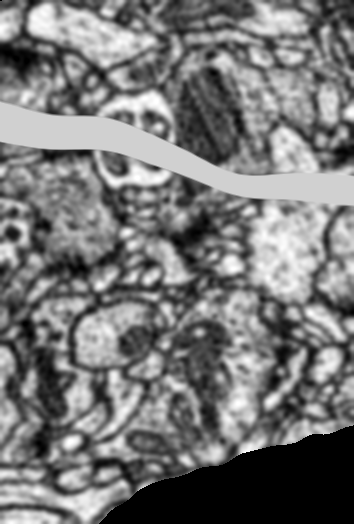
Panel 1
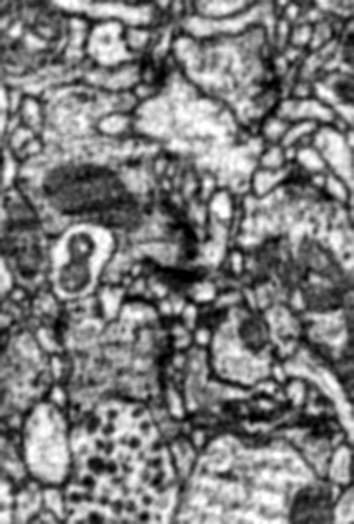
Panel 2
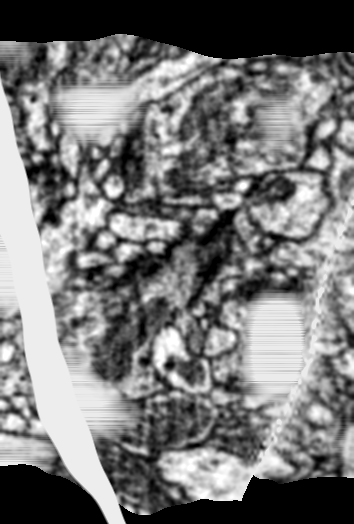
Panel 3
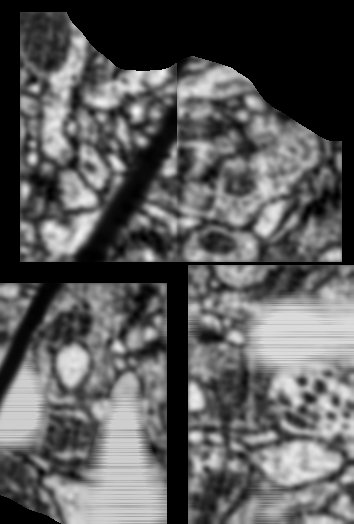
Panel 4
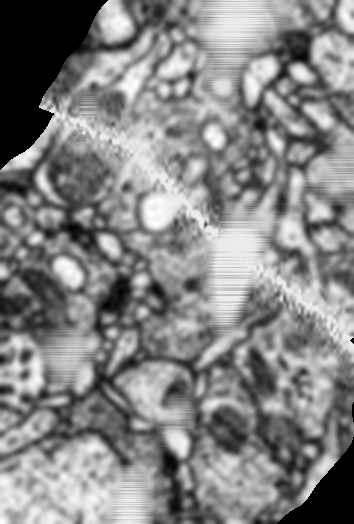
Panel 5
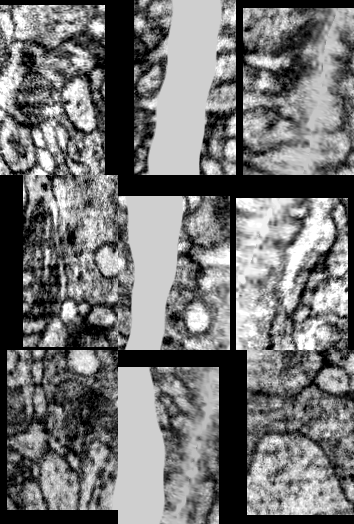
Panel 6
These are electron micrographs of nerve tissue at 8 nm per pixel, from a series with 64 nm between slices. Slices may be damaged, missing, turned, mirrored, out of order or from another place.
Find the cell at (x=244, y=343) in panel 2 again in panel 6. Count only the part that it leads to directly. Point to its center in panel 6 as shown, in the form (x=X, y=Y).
(x=280, y=362)

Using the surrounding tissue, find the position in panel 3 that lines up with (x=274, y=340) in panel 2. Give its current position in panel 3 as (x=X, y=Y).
(x=272, y=170)

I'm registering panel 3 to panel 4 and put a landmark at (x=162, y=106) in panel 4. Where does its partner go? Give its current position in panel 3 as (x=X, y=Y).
(x=121, y=77)

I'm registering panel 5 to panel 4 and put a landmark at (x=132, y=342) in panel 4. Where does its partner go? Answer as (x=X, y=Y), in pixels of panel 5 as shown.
(x=143, y=276)

